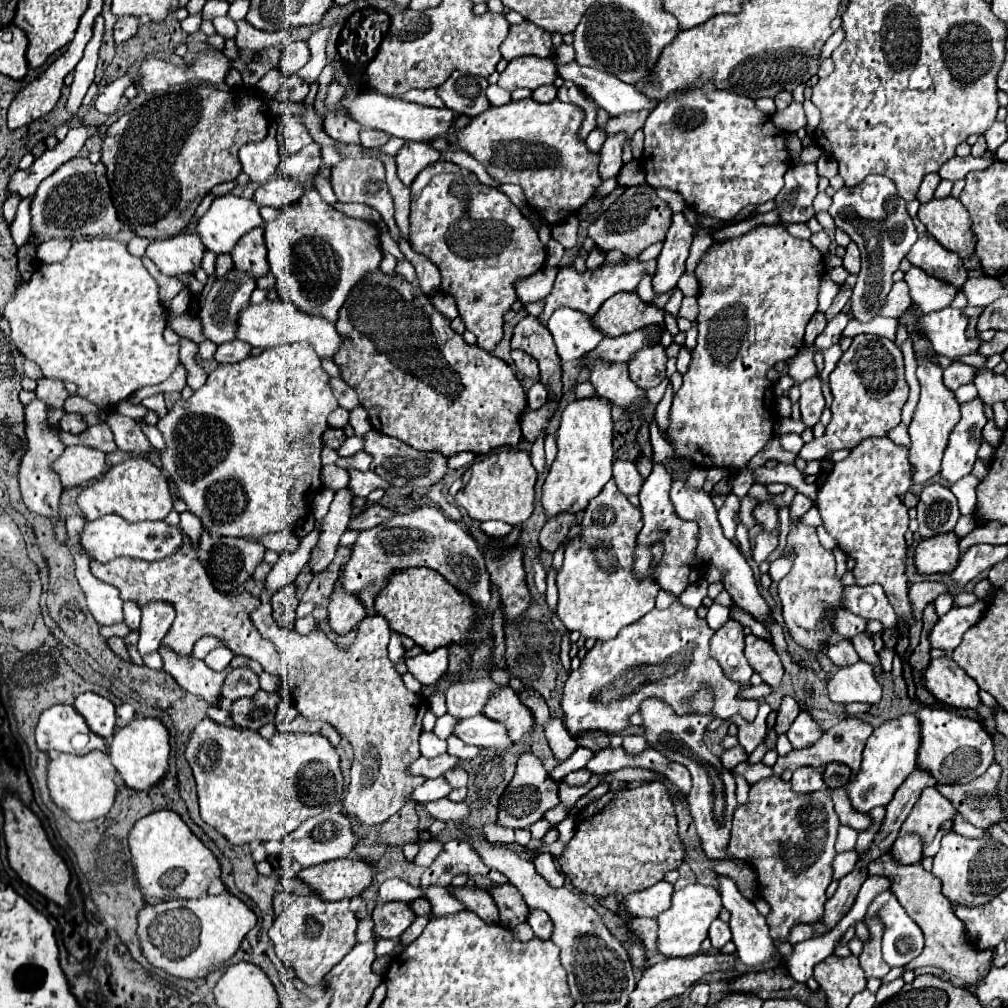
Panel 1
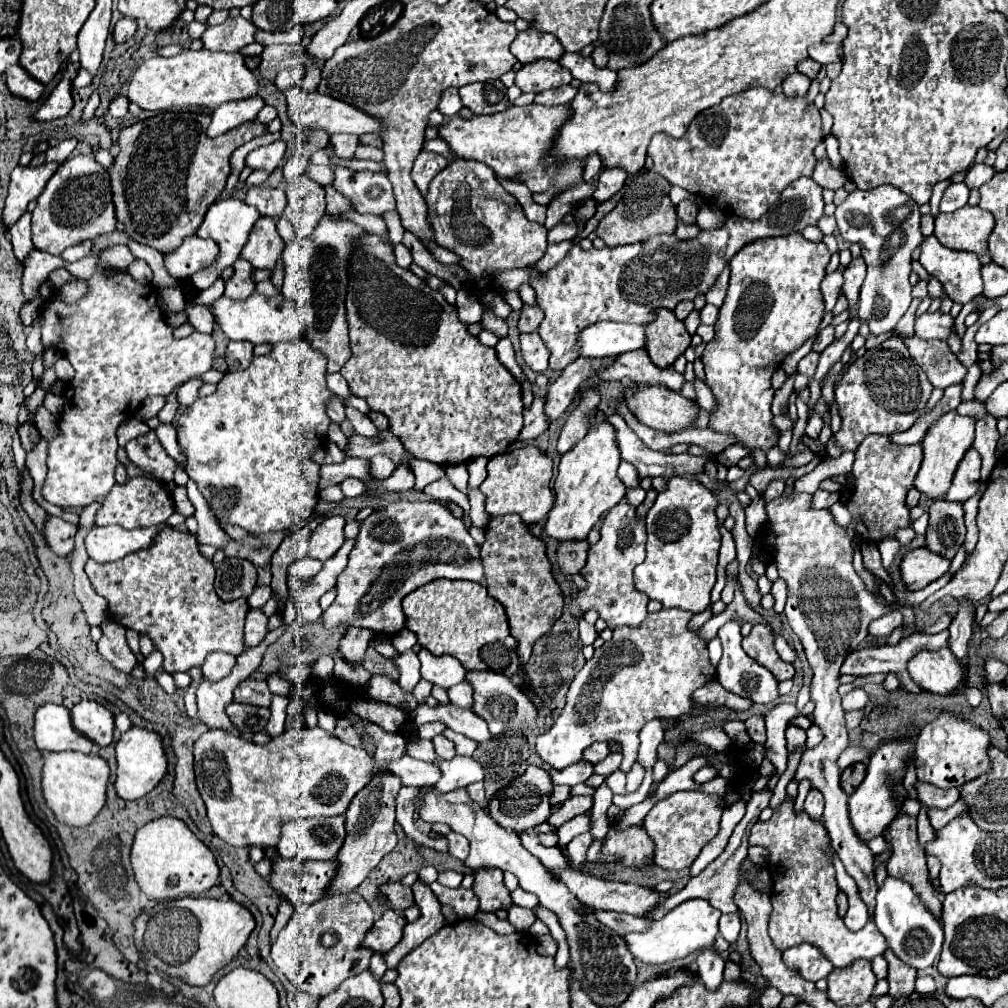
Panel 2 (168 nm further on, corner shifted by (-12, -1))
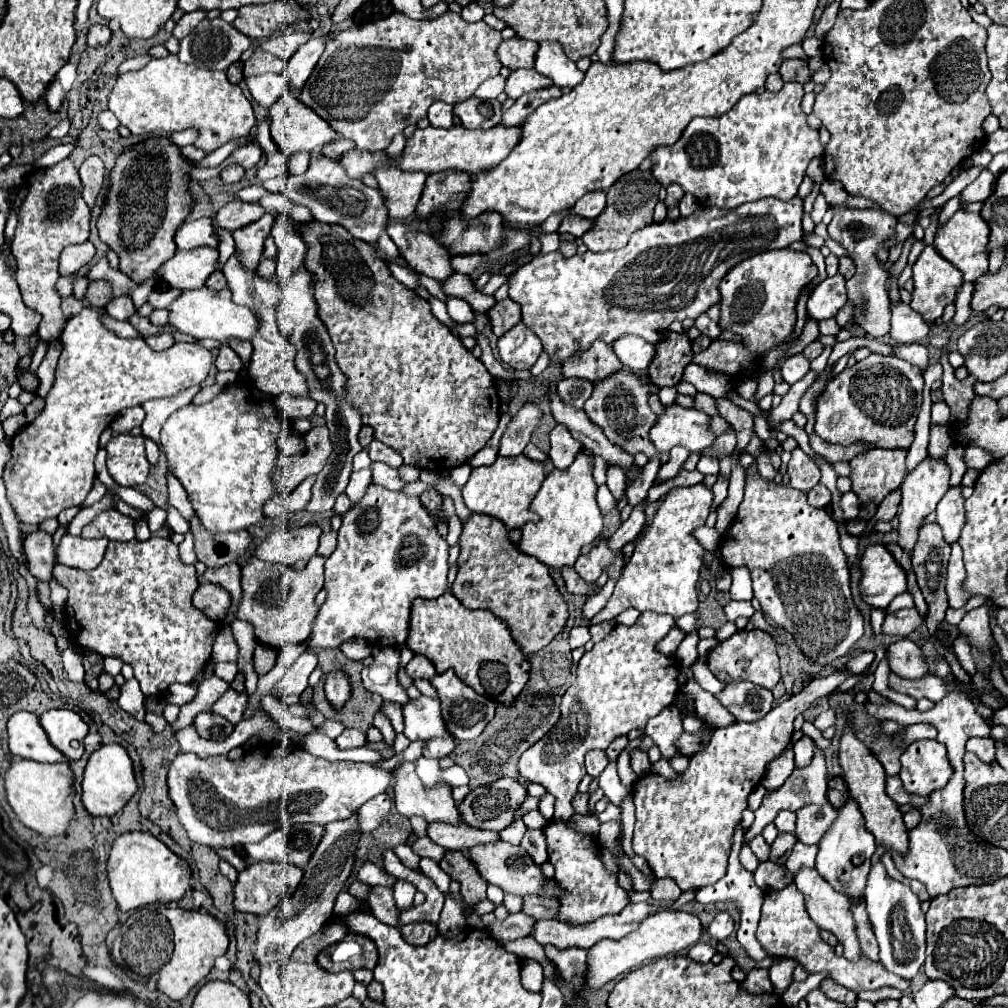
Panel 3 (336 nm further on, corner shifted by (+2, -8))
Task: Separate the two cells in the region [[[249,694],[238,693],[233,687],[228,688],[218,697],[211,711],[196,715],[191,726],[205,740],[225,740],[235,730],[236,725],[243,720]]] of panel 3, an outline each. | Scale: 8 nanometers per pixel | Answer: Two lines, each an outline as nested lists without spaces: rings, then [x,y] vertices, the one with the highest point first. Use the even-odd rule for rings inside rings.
[[[233,687],[228,688],[218,697],[212,706],[211,712],[222,719],[230,722],[231,725],[238,725],[243,720],[243,713],[246,711],[249,694],[238,693]]]
[[[211,711],[198,713],[191,721],[191,726],[202,739],[214,741],[225,740],[236,727]]]

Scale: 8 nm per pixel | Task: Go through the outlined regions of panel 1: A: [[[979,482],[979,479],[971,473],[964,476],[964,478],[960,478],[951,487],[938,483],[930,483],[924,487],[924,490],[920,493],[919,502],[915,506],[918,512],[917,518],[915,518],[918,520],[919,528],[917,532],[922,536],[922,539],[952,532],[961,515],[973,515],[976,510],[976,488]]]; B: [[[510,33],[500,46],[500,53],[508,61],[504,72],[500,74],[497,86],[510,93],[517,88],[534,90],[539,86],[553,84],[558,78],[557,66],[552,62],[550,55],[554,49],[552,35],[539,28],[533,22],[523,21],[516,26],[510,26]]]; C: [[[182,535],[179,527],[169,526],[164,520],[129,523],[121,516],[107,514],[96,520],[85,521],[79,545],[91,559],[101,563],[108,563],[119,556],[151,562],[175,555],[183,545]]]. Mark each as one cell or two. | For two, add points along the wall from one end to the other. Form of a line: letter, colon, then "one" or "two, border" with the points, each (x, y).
A: two, border (950, 487), (949, 489), (955, 496), (957, 508), (961, 514)
B: two, border (549, 58), (526, 54), (513, 57), (508, 62)
C: one

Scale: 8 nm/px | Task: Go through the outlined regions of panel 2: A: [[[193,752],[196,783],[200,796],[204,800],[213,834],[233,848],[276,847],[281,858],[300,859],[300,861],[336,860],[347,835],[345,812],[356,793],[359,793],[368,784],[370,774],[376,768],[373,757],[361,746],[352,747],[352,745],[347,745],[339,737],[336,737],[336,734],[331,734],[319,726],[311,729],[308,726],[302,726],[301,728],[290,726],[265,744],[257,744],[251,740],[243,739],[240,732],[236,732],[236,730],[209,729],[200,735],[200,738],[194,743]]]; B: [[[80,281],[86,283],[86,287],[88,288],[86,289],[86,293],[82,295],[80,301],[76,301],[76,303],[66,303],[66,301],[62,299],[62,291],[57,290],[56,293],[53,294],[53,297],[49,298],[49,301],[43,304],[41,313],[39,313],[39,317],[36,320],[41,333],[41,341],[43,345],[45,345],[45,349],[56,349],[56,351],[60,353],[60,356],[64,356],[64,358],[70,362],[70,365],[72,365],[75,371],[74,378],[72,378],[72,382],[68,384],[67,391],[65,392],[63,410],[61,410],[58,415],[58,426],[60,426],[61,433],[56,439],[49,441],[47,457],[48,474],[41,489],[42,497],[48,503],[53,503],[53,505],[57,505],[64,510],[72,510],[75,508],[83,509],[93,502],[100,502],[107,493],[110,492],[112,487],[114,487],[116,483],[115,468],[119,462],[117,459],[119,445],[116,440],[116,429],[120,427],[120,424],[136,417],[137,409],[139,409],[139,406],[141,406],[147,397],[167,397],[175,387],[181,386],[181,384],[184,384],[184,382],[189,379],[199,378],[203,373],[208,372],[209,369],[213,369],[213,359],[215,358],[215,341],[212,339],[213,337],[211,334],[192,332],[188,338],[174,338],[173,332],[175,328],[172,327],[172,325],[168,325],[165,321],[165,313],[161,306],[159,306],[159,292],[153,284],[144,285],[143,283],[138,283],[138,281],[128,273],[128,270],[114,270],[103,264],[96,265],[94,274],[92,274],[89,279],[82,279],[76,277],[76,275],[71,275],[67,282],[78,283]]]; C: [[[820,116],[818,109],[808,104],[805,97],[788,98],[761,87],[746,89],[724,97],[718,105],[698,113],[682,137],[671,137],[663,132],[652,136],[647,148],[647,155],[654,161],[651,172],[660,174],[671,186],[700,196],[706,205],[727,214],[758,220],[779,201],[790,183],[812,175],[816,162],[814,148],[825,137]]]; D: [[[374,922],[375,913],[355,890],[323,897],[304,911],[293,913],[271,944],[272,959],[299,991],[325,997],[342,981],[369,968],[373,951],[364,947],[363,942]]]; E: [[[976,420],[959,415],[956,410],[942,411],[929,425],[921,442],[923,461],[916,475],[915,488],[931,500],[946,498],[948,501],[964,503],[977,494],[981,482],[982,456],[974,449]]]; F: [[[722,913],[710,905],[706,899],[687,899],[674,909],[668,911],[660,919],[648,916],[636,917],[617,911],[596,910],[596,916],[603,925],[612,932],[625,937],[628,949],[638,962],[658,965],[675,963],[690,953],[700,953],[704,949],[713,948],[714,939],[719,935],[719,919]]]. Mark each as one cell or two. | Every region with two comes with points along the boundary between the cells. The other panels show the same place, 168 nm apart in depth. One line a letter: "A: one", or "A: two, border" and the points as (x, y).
A: two, border (344, 815), (337, 814), (288, 820), (280, 829), (277, 847)
B: one
C: one
D: one
E: two, border (971, 446), (965, 451), (957, 464), (950, 486), (945, 492), (945, 497)
F: two, border (655, 920), (643, 931), (629, 932), (624, 936)

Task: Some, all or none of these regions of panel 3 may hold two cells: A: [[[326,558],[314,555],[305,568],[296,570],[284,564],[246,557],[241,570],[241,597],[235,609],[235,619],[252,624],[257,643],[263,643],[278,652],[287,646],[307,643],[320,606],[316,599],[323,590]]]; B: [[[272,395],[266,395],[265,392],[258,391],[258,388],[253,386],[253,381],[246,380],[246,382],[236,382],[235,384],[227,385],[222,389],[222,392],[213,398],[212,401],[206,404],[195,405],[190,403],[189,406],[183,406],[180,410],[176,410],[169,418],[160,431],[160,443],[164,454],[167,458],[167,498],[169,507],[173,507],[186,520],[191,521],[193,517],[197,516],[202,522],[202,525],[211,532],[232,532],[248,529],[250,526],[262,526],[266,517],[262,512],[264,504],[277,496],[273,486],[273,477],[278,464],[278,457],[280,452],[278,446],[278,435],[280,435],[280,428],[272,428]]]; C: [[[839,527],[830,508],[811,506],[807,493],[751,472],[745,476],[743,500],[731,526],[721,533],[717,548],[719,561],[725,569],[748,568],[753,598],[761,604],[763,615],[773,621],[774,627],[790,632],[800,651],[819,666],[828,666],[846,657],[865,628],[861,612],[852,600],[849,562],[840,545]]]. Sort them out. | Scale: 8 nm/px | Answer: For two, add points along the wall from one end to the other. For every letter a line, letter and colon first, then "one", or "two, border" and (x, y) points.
A: one
B: two, border (168, 465), (170, 471), (186, 492), (190, 506), (196, 515)
C: one

